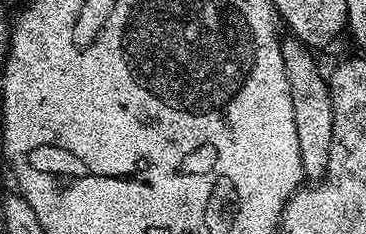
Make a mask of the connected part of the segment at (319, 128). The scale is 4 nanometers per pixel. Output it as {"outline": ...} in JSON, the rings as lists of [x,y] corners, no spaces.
{"outline":[[[289,35],[281,41],[283,67],[287,71],[287,83],[291,91],[291,111],[295,115],[295,136],[299,139],[299,163],[301,164],[302,178],[320,182],[327,171],[327,159],[331,159],[331,127],[334,126],[335,113],[331,103],[331,91],[326,74],[321,74],[317,61],[313,58],[314,50],[306,46],[299,38]]]}

